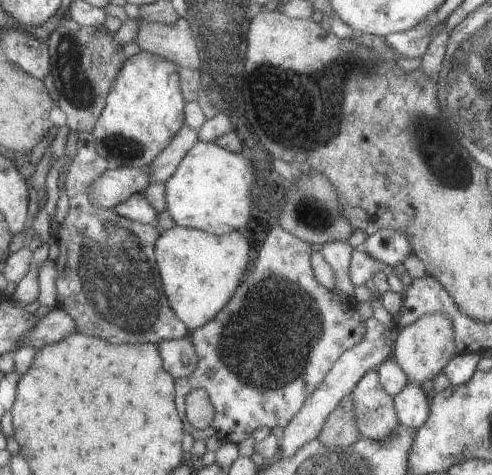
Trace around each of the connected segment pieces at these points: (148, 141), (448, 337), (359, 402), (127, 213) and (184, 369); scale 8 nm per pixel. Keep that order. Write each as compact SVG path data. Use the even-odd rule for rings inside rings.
M146 51L126 58L93 128L98 154L113 168L147 167L182 130L186 103L176 63Z
M444 312L424 314L416 322L396 328L394 339L392 358L404 370L404 374L408 376L412 385L422 385L425 380L434 379L443 372L452 356L457 354L454 326L452 326L452 320L444 316Z
M377 369L369 370L362 377L351 396L356 428L362 438L382 442L394 436L401 422L396 416L393 396L382 388Z
M145 191L134 192L124 202L112 207L112 210L126 220L138 221L142 224L154 226L160 232L163 231L158 224L159 212L148 202Z
M189 337L165 340L157 343L163 367L175 379L190 376L198 366L198 356Z

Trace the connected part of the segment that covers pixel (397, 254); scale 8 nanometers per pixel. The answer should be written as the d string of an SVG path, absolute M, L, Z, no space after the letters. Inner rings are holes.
M392 228L370 229L360 249L386 266L400 264L408 254L412 254L410 240Z

